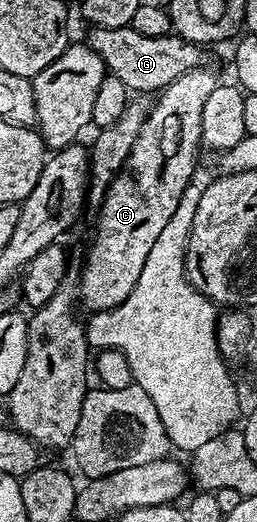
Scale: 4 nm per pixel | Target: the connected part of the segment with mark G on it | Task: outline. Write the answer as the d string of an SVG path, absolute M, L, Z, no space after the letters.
M132 26L121 27L118 30L99 27L90 29L89 32L89 47L101 57L106 71L119 76L119 80L123 80L123 84L130 92L160 92L167 84L171 84L171 80L183 76L183 72L191 72L191 68L195 68L202 61L202 47L173 32L158 38L142 36L141 33L135 32Z

